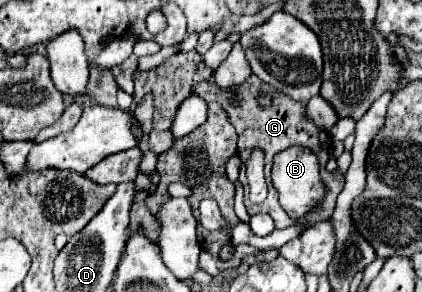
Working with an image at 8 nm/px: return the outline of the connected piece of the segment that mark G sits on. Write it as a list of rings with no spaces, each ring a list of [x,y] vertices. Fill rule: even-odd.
[[[250,75],[244,85],[240,85],[240,89],[232,89],[232,91],[224,91],[224,89],[218,89],[212,81],[206,81],[204,85],[196,85],[196,95],[200,95],[202,99],[206,99],[208,103],[210,101],[216,101],[228,115],[228,119],[232,121],[232,125],[236,127],[236,133],[238,133],[238,151],[252,151],[254,147],[262,147],[264,151],[264,163],[266,163],[266,173],[268,173],[268,179],[270,179],[270,169],[272,169],[272,159],[278,151],[286,149],[286,147],[292,147],[292,145],[304,145],[308,147],[310,151],[314,151],[320,163],[320,177],[322,177],[322,183],[325,187],[325,196],[323,198],[321,206],[315,209],[315,211],[306,213],[306,219],[304,221],[312,221],[317,223],[320,219],[330,219],[335,209],[336,200],[340,189],[342,189],[342,183],[344,183],[344,177],[334,177],[326,171],[326,161],[328,161],[328,147],[330,147],[330,137],[326,133],[322,133],[322,149],[320,149],[320,131],[318,127],[308,121],[304,117],[304,107],[306,103],[298,103],[298,101],[292,101],[290,97],[284,97],[282,93],[276,93],[272,89],[268,89],[260,79],[256,79],[254,75]],[[262,93],[270,93],[272,97],[272,103],[268,107],[260,107],[258,103],[258,97]]]

